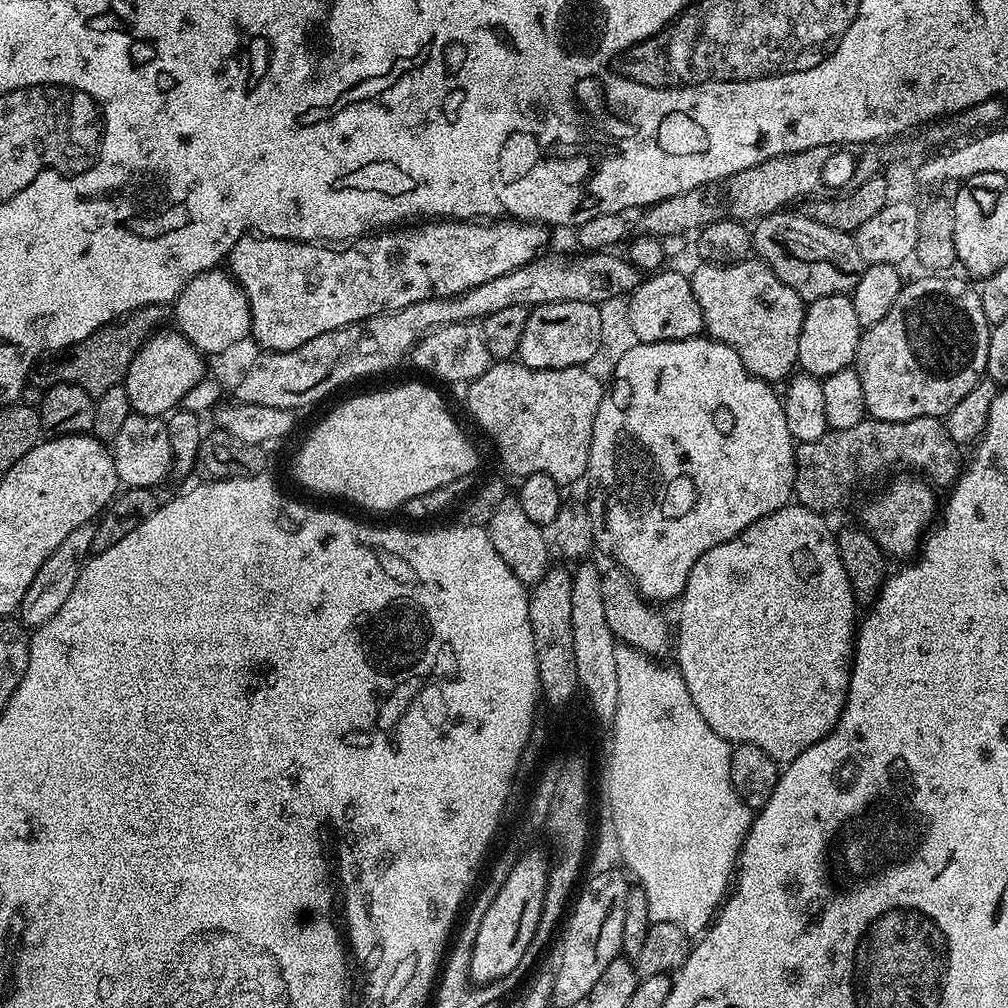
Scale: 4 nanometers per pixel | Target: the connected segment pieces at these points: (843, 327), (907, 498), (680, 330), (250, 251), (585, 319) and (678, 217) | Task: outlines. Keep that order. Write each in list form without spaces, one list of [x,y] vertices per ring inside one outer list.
[[[851,295],[827,296],[811,301],[805,307],[802,330],[798,334],[796,358],[799,367],[807,375],[817,378],[853,367],[861,331],[862,326],[858,322],[858,314],[854,314]]]
[[[900,474],[896,478],[897,480],[877,500],[870,501],[861,510],[859,523],[889,557],[908,555],[911,557],[921,547],[933,523],[932,515],[935,512],[937,515],[938,500],[936,504],[936,496],[932,493],[935,492],[933,485],[923,479],[912,474]]]
[[[660,270],[641,279],[640,285],[627,297],[628,328],[642,344],[685,340],[704,332],[702,310],[698,298],[694,298],[691,279],[680,272]]]
[[[432,218],[427,222],[361,236],[347,246],[337,247],[340,248],[337,252],[331,252],[328,249],[331,247],[320,242],[279,240],[272,235],[249,234],[234,245],[226,257],[226,264],[248,299],[251,339],[256,339],[261,349],[285,352],[310,342],[310,338],[318,338],[318,334],[345,328],[414,302],[457,296],[466,290],[474,290],[474,286],[482,286],[482,282],[490,282],[490,278],[502,278],[502,274],[510,274],[537,259],[541,255],[540,247],[548,240],[548,232],[543,224],[511,218],[500,218],[495,222]]]
[[[573,300],[539,304],[531,309],[526,318],[526,328],[522,330],[519,363],[542,370],[591,365],[591,360],[600,348],[600,339],[604,336],[604,320],[600,317],[600,311],[597,305],[590,302]]]
[[[833,144],[814,146],[809,150],[780,155],[778,158],[767,159],[758,166],[748,167],[734,176],[729,176],[723,183],[724,192],[718,194],[717,187],[706,186],[699,190],[688,191],[684,195],[664,199],[652,204],[640,216],[637,229],[647,236],[665,238],[696,232],[712,221],[733,219],[741,222],[754,222],[770,213],[779,212],[796,200],[803,201],[811,197],[820,184],[826,164],[838,152]]]

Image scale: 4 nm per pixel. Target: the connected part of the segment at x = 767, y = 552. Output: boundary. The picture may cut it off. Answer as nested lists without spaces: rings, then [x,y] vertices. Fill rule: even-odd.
[[[789,502],[784,507],[774,510],[774,514],[766,514],[766,518],[758,518],[758,522],[754,522],[750,526],[746,526],[746,530],[742,530],[734,538],[730,538],[726,542],[722,542],[718,546],[714,546],[710,550],[706,550],[706,554],[702,554],[702,558],[698,558],[698,562],[694,562],[694,570],[690,570],[690,578],[684,587],[684,593],[678,597],[678,605],[680,604],[680,629],[674,632],[674,656],[676,652],[675,663],[680,669],[682,678],[686,682],[686,690],[690,690],[690,698],[694,702],[694,706],[698,706],[698,714],[702,714],[702,718],[706,718],[706,722],[710,726],[710,730],[714,730],[721,736],[723,740],[731,742],[733,745],[753,744],[762,750],[766,750],[766,754],[770,754],[770,758],[774,758],[777,762],[791,762],[794,758],[798,758],[798,754],[802,754],[802,750],[806,750],[810,746],[814,746],[814,742],[818,742],[822,737],[831,732],[832,727],[839,722],[840,715],[844,709],[844,703],[848,697],[848,683],[850,682],[850,674],[852,673],[852,657],[854,655],[854,637],[858,627],[858,605],[850,590],[850,582],[846,578],[846,570],[842,570],[842,558],[838,558],[838,546],[833,529],[828,529],[828,524],[823,515],[813,512],[811,508],[804,508],[801,504]]]

